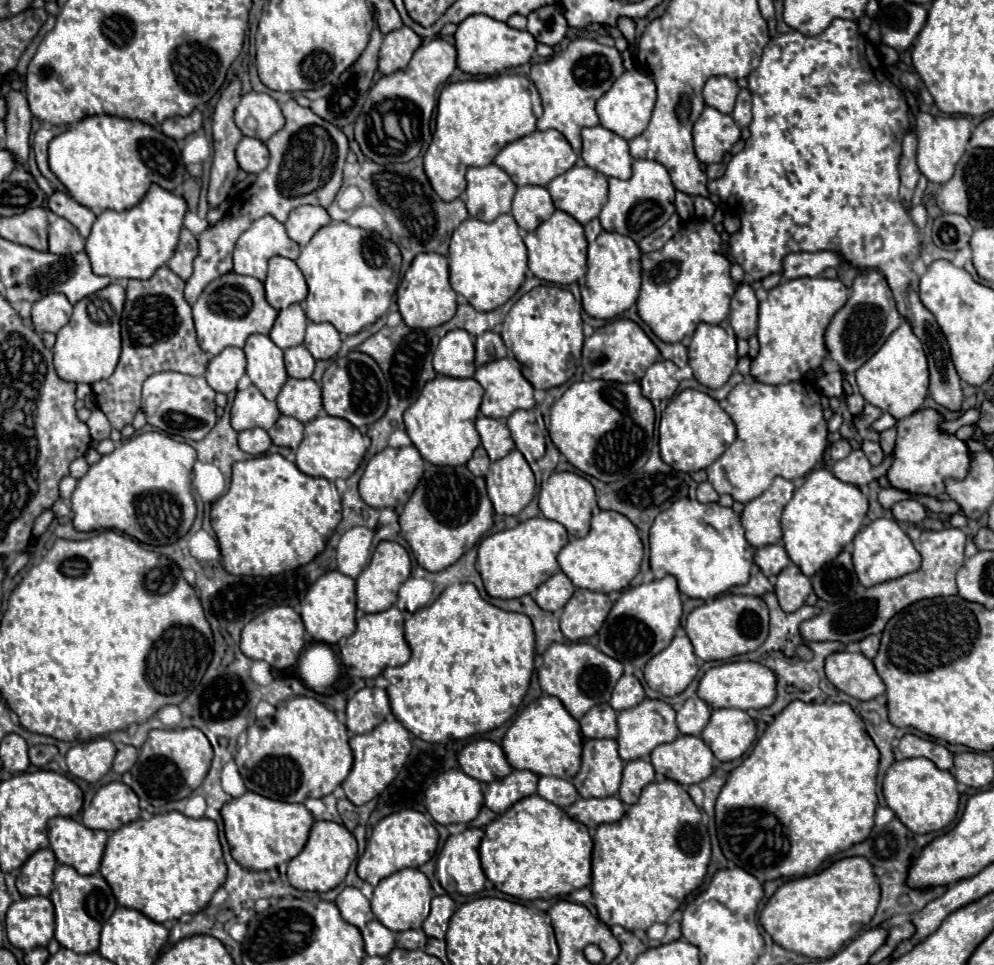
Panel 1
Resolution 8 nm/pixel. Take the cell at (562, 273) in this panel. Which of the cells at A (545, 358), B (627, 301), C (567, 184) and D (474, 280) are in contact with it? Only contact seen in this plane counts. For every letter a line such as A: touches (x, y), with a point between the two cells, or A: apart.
A: touches (557, 285)
B: touches (586, 261)
C: touches (571, 216)
D: touches (526, 252)

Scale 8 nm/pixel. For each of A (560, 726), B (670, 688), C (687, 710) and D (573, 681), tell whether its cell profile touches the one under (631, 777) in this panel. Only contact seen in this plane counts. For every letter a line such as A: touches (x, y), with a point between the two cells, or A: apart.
A: apart
B: apart
C: apart
D: apart

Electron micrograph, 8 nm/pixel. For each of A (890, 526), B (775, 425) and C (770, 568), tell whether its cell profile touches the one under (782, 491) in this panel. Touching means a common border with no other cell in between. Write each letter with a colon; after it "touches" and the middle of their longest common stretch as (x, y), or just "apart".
A: apart
B: touches (769, 486)
C: touches (768, 544)

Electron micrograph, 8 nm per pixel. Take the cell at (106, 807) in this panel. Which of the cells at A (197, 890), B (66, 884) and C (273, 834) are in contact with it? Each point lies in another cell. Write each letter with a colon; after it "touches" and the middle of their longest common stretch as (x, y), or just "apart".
A: touches (124, 824)
B: apart
C: apart

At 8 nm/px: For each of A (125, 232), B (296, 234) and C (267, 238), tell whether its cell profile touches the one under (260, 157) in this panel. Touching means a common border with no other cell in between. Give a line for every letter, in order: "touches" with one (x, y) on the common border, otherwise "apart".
A: apart
B: apart
C: apart

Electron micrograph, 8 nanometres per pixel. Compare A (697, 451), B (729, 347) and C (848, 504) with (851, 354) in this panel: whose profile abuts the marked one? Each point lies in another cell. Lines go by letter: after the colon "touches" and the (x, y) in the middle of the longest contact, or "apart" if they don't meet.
A: apart
B: apart
C: apart

